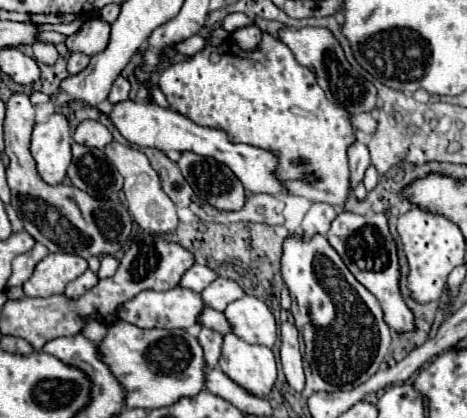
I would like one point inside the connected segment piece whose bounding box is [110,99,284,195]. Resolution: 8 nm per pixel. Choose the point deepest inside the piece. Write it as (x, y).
(144, 123)

